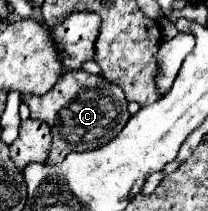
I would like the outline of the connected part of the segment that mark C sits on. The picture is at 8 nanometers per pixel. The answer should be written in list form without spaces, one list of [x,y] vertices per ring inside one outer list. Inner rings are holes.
[[[84,70],[64,72],[50,92],[44,96],[24,96],[22,100],[30,106],[30,118],[44,120],[52,128],[52,148],[46,164],[60,164],[70,152],[94,150],[108,144],[130,118],[122,88]]]

